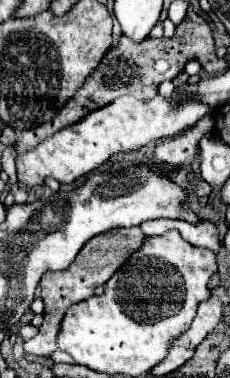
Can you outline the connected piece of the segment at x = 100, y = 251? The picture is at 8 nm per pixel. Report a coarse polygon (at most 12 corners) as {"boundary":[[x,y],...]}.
{"boundary":[[140,226],[88,240],[68,270],[40,280],[44,322],[24,342],[32,356],[50,358],[68,306],[142,246]]}

